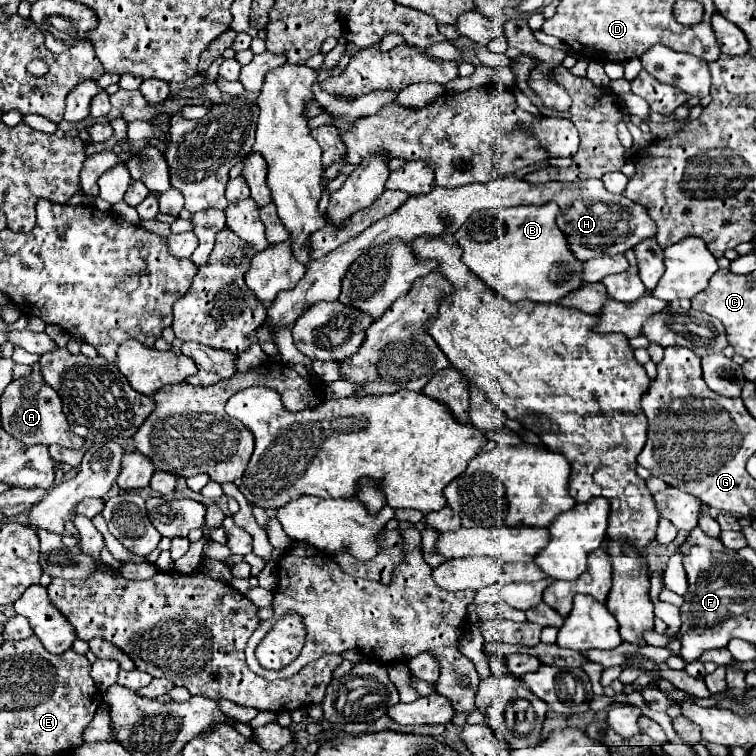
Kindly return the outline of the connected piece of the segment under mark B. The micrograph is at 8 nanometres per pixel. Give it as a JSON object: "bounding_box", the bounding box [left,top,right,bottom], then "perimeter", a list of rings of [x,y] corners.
{"bounding_box":[454,206,582,302],"perimeter":[[[512,206],[474,212],[454,234],[454,242],[464,250],[464,264],[482,278],[500,298],[508,302],[556,302],[580,288],[582,262],[568,248],[564,232],[556,226],[558,206]]]}

